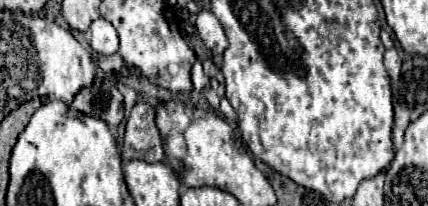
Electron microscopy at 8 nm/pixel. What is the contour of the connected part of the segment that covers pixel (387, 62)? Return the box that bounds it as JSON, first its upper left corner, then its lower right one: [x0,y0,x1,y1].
[384,49,402,82]

